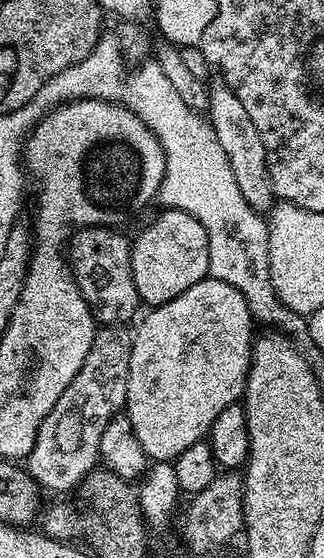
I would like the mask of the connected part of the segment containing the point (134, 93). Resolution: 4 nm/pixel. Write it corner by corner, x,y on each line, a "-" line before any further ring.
103,32
96,47
83,61
48,78
35,95
33,104
57,107
68,101
105,99
131,109
153,131
166,152
166,174
158,189
157,200
163,201
163,206
192,215
208,235
209,276
220,279
220,283
232,283
232,287
244,295
251,318
259,326
284,333
295,343
305,342
307,318
292,311
292,307
285,305
273,289
269,275
267,222
241,195
228,155
217,142
213,127
201,112
188,107
180,99
179,92
154,59
141,62
135,73
126,73
125,68
113,32

